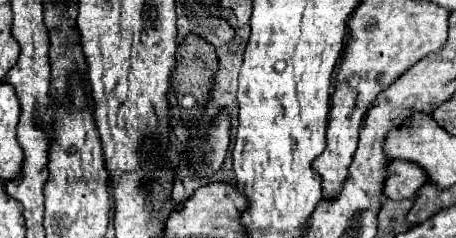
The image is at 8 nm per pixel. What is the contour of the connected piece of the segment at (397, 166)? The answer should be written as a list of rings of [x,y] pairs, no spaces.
[[[395,160],[389,164],[385,196],[393,200],[413,198],[415,192],[425,182],[427,182],[427,176],[423,176],[423,168],[415,168],[415,164],[407,164],[407,160]]]

